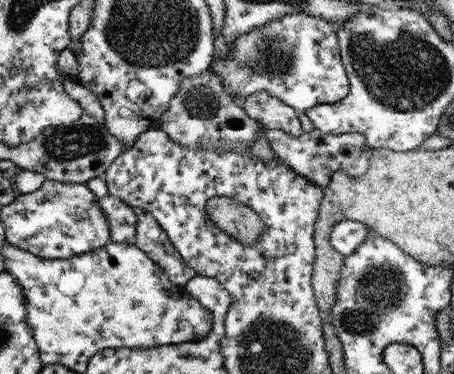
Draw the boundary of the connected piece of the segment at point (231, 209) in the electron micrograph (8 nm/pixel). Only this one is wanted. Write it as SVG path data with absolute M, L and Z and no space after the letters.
M216 196L210 199L207 215L215 225L245 245L258 241L258 235L264 231L262 218L250 207L232 198Z

